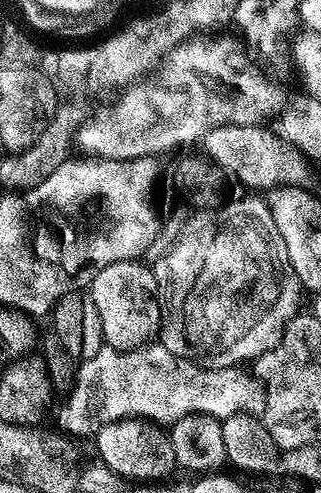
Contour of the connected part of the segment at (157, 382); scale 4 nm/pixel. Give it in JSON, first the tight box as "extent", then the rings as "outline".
{"extent":[57,344,264,440],"outline":[[[147,344],[138,350],[113,350],[111,346],[103,345],[102,350],[92,356],[92,360],[77,367],[74,387],[68,392],[67,398],[70,399],[58,410],[57,425],[65,433],[86,440],[97,435],[104,424],[112,424],[121,418],[145,418],[147,422],[172,424],[189,414],[207,414],[220,419],[233,414],[258,416],[262,413],[264,387],[249,369],[229,366],[223,370],[209,370],[180,356],[172,356],[172,352],[160,344]]]}

